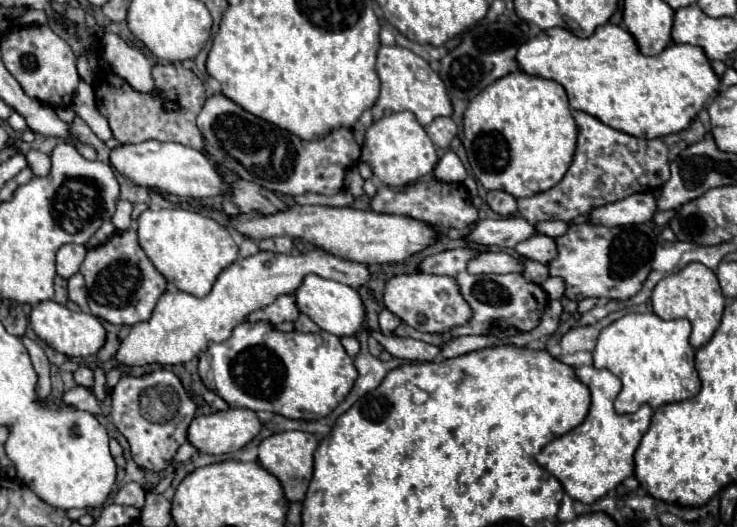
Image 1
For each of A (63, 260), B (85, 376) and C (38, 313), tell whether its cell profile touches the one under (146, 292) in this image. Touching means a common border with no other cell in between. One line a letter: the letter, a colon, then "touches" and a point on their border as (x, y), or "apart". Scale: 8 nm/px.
A: touches (83, 260)
B: apart
C: touches (95, 316)

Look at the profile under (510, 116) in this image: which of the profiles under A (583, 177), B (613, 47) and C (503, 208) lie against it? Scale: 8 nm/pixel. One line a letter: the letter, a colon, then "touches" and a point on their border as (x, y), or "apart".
A: touches (569, 165)
B: touches (551, 80)
C: touches (503, 190)

